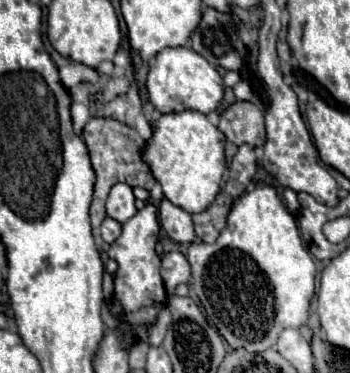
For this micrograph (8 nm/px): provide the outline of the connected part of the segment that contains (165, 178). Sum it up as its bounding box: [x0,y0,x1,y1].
[142,112,226,214]

